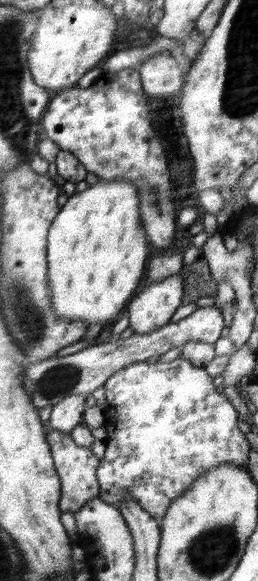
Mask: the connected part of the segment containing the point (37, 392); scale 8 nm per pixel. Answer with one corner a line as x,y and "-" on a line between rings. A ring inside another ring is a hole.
199,307
191,315
177,322
169,321
161,328
147,334
133,334
125,340
111,340
107,343
90,345
82,351
63,358
51,357
43,361
33,362
27,371
23,371
24,387
30,394
35,407
43,409
53,406
61,399
73,395
89,395
100,386
104,386
111,376
131,364
147,361
155,355
165,354
172,348
182,349
190,340
199,340
207,344
215,344
225,328
225,320
217,307

